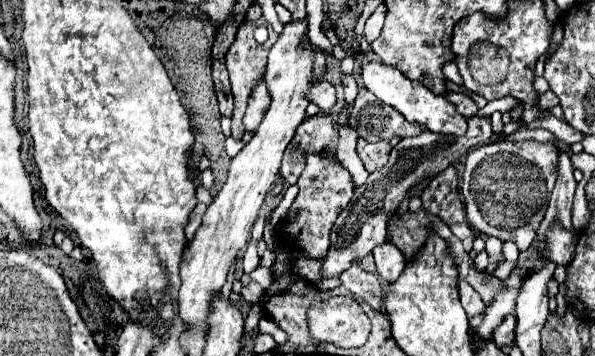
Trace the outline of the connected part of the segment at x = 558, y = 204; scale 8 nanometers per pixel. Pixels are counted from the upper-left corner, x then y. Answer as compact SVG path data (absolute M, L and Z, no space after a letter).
M559 152L559 176L557 176L557 184L555 190L551 194L551 202L547 208L547 214L537 230L537 236L533 240L533 244L529 246L529 250L519 254L517 264L523 266L539 248L539 244L545 240L547 236L547 228L551 228L553 222L561 222L561 228L565 228L567 232L573 228L571 226L571 206L573 206L573 198L575 198L575 190L577 190L577 180L573 176L573 166L567 154Z

